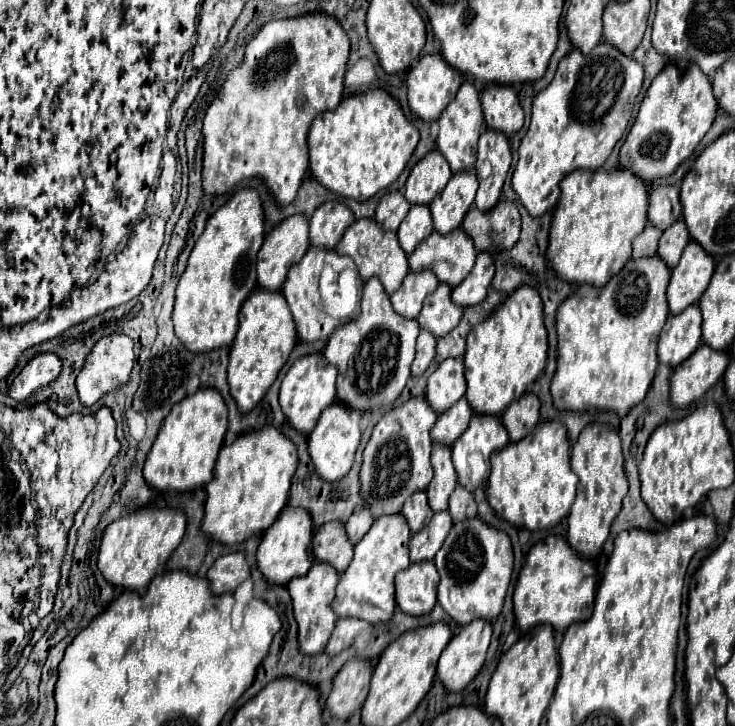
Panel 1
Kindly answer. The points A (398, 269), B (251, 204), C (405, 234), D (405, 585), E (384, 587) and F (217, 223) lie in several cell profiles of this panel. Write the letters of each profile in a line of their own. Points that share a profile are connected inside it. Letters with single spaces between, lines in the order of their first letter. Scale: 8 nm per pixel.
A
B F
C
D
E

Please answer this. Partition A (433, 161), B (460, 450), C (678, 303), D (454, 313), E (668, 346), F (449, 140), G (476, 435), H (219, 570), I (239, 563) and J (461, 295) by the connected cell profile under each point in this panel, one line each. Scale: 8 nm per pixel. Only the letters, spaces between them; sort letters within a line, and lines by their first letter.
A
B G
C
D
E
F
H I
J

